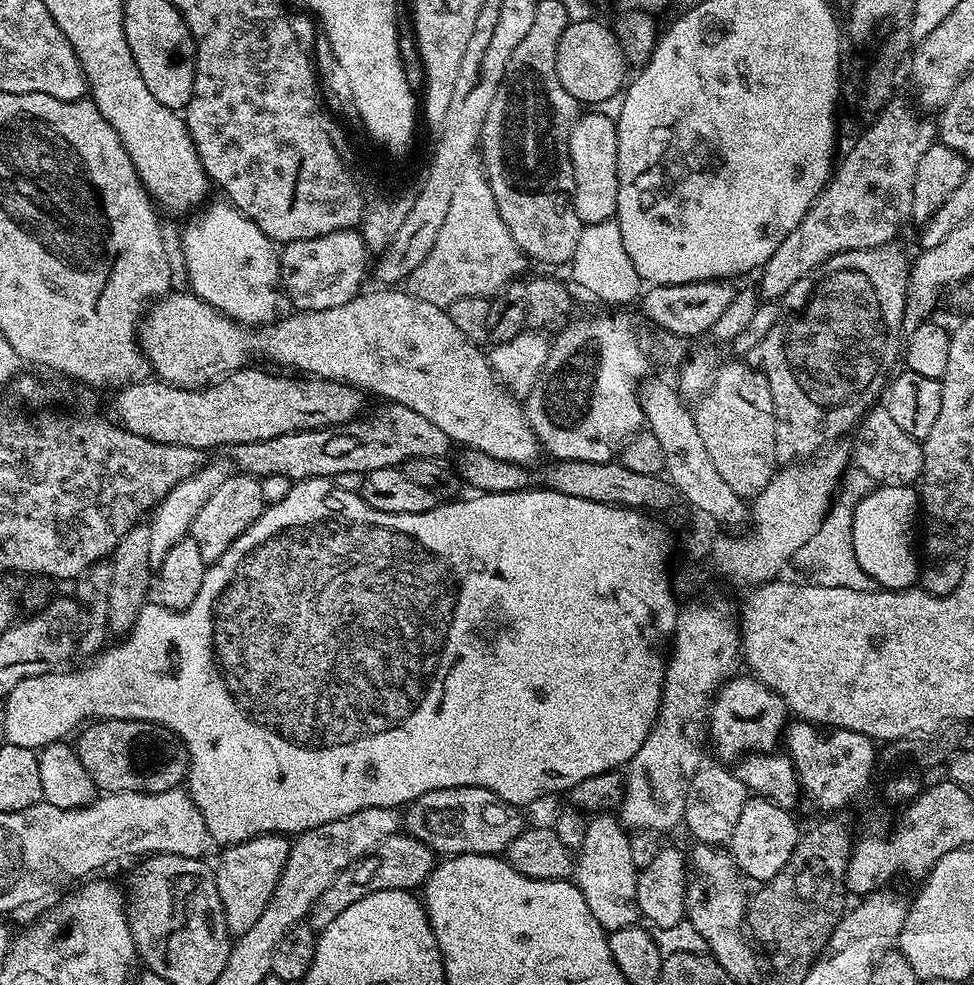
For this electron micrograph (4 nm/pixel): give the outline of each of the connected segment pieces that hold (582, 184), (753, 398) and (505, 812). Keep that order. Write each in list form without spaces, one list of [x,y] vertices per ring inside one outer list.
[[[585,111],[570,130],[568,149],[570,150],[572,169],[574,170],[572,201],[581,225],[597,224],[598,222],[613,219],[618,206],[618,138],[616,137],[616,121],[611,115],[609,117],[603,116],[600,112],[603,111]]]
[[[721,363],[717,367],[708,391],[695,405],[694,415],[702,446],[706,446],[726,486],[741,498],[752,498],[774,475],[772,463],[778,460],[776,411],[772,409],[772,395],[763,375],[757,374],[747,363],[732,363],[736,364]]]
[[[443,788],[422,794],[407,805],[402,812],[402,828],[445,857],[462,852],[495,856],[507,853],[510,844],[524,832],[526,821],[520,812],[517,805],[505,804],[498,794],[485,788]]]

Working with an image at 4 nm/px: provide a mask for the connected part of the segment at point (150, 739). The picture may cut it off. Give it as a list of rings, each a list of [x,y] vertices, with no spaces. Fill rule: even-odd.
[[[108,719],[91,723],[80,734],[74,746],[79,761],[103,793],[166,793],[187,781],[188,749],[163,725]]]

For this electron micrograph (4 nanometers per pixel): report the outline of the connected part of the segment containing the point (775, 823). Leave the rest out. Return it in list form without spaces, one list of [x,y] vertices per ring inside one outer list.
[[[750,798],[746,806],[742,806],[742,814],[730,841],[730,855],[749,881],[763,882],[774,878],[774,874],[790,862],[790,854],[794,854],[796,841],[802,835],[801,829],[796,829],[796,820],[792,815],[789,809],[759,798]]]

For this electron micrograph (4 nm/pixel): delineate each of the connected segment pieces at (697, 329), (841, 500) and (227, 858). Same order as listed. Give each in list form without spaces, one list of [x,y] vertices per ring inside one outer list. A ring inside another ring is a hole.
[[[703,280],[689,284],[654,284],[639,297],[644,316],[661,332],[695,338],[711,333],[714,322],[722,318],[734,295],[731,283],[723,280]],[[648,292],[648,293],[647,293]]]
[[[854,468],[849,471],[848,477],[843,479],[837,498],[833,501],[831,509],[824,520],[816,528],[810,540],[795,554],[797,563],[809,576],[813,583],[822,586],[834,586],[838,589],[852,589],[859,592],[867,591],[871,587],[871,580],[857,562],[853,544],[853,512],[858,502],[874,487],[874,482],[868,474]],[[856,496],[857,500],[852,500]],[[852,500],[852,504],[848,504]]]
[[[269,834],[255,836],[241,844],[229,844],[221,851],[224,853],[220,856],[220,865],[217,863],[214,871],[228,931],[233,937],[239,938],[246,934],[246,930],[258,922],[262,910],[266,910],[274,888],[278,886],[278,878],[282,878],[282,870],[291,850],[292,845],[287,835]]]

